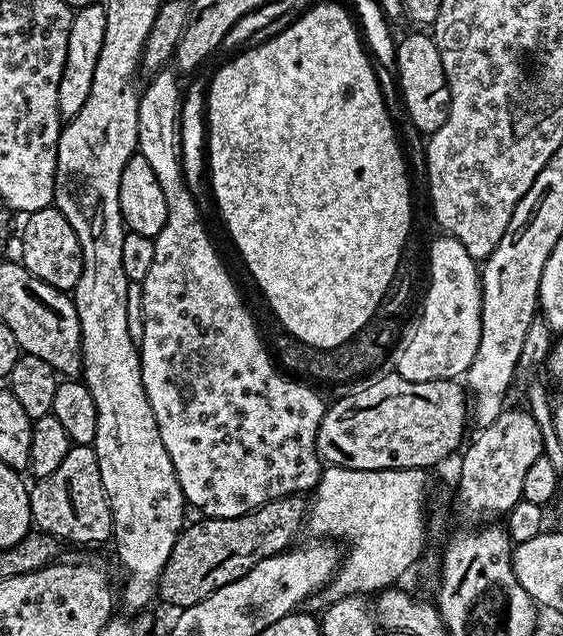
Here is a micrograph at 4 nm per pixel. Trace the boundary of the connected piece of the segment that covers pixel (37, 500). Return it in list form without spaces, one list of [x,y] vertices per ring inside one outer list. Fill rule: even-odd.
[[[70,445],[63,464],[51,476],[36,479],[30,489],[33,526],[65,542],[106,542],[113,536],[113,517],[99,476],[99,460],[92,446]],[[37,485],[37,487],[35,486]]]

